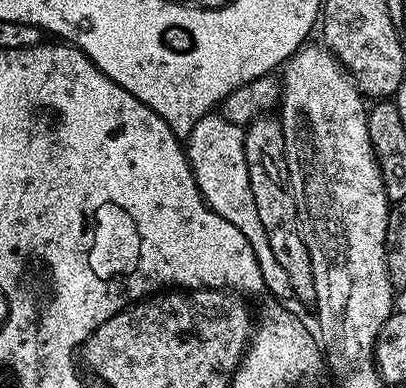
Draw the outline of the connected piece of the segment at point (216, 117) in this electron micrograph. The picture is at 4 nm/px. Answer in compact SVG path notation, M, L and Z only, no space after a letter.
M213 113L202 117L198 125L192 126L186 135L186 154L188 166L191 167L198 189L204 202L218 217L226 217L246 241L250 241L250 249L254 249L254 257L258 257L258 269L262 269L264 291L273 300L288 301L293 298L290 276L282 269L282 264L274 257L274 249L270 249L270 240L266 237L266 229L262 229L262 221L258 221L258 209L254 205L254 193L250 193L250 169L246 169L246 149L244 148L244 127L232 123L223 114Z

